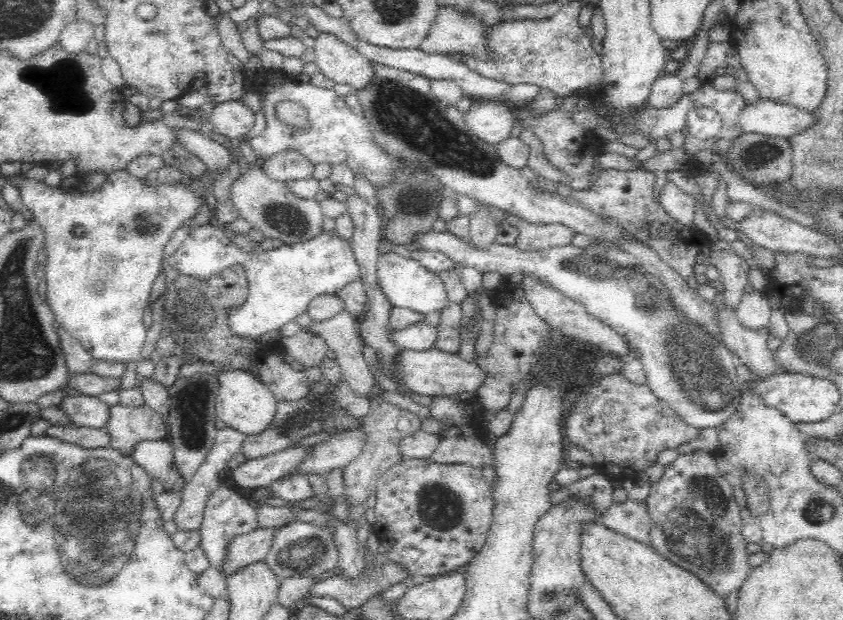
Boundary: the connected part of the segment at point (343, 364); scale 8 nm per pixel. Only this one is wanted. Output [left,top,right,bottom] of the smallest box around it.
[306,308,378,396]

